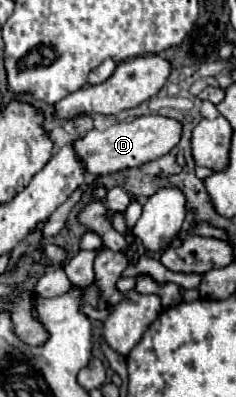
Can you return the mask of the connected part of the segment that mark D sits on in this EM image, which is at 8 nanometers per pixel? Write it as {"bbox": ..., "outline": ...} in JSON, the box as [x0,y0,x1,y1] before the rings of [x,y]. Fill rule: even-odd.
{"bbox":[73,116,181,176],"outline":[[[139,116],[131,122],[119,122],[109,126],[107,130],[91,130],[85,136],[73,140],[73,148],[77,158],[81,160],[85,172],[93,176],[101,174],[111,174],[111,172],[121,172],[129,170],[141,164],[147,164],[155,158],[165,156],[181,138],[181,124],[177,120],[165,118],[165,116]]]}

